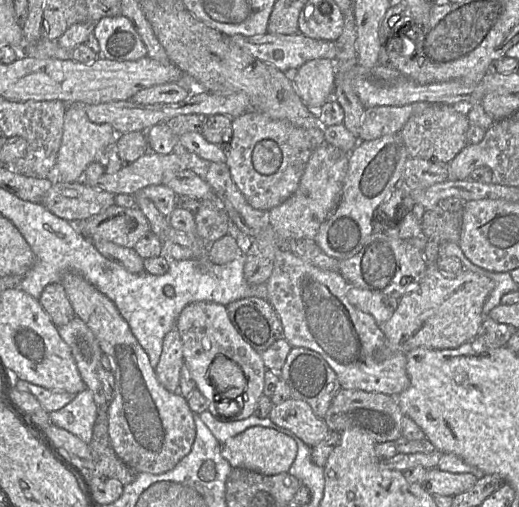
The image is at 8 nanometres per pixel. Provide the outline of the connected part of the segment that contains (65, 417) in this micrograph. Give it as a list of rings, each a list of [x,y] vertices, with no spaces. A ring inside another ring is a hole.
[[[86,388],[65,407],[49,413],[52,424],[76,435],[89,444],[97,417],[97,406],[90,389]]]

